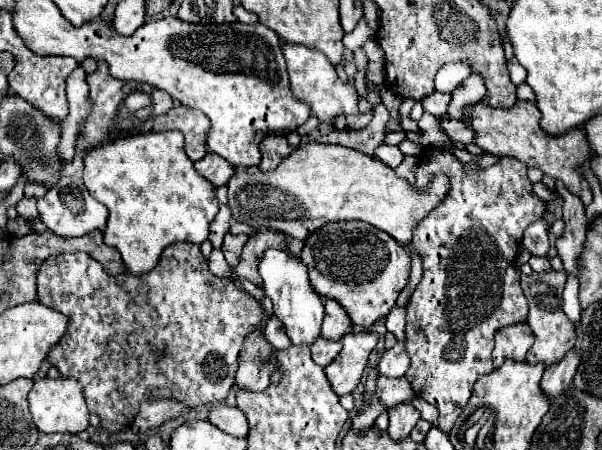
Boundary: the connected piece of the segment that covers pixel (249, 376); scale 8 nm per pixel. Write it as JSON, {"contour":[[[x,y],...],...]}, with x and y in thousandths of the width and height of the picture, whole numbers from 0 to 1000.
{"contour":[[[434,727],[420,731],[407,758],[404,776],[397,784],[397,820],[394,820],[394,856],[400,864],[434,869],[450,856],[450,833],[457,824],[457,811],[447,798],[450,762],[440,758]]]}

